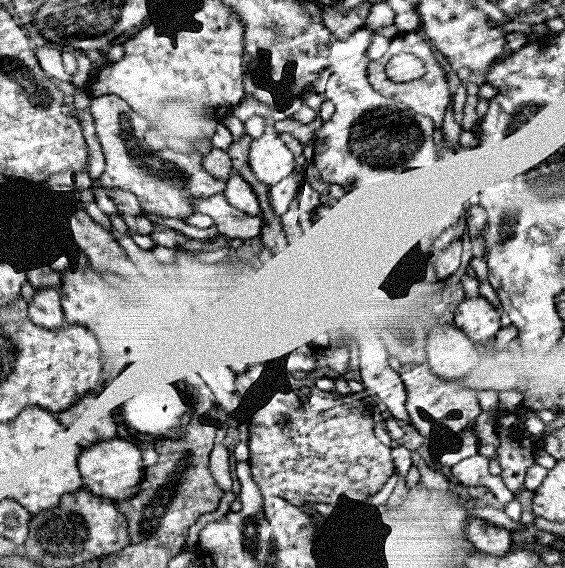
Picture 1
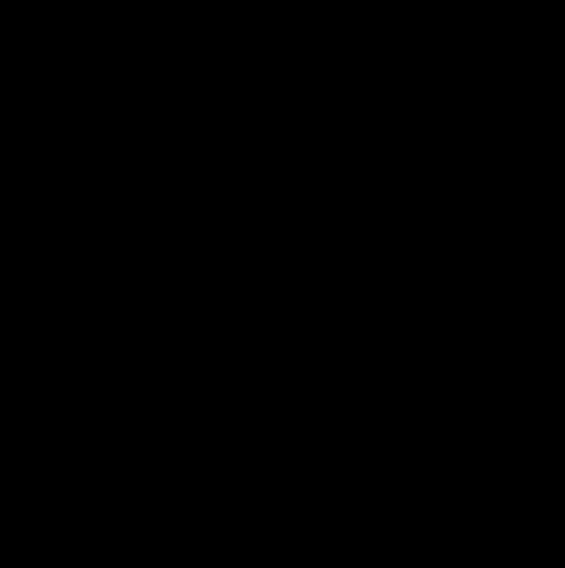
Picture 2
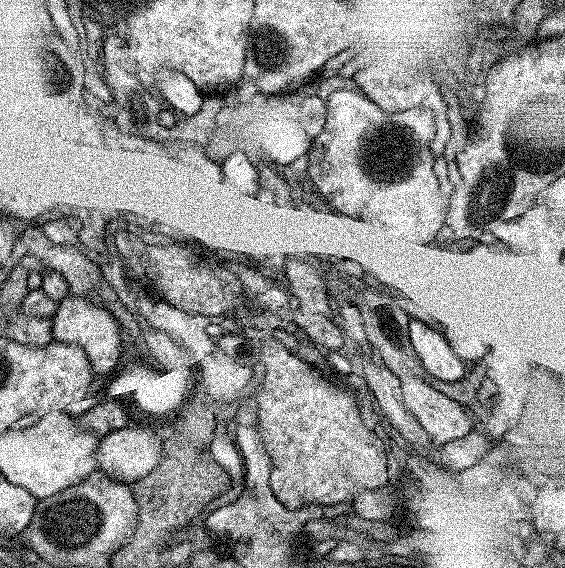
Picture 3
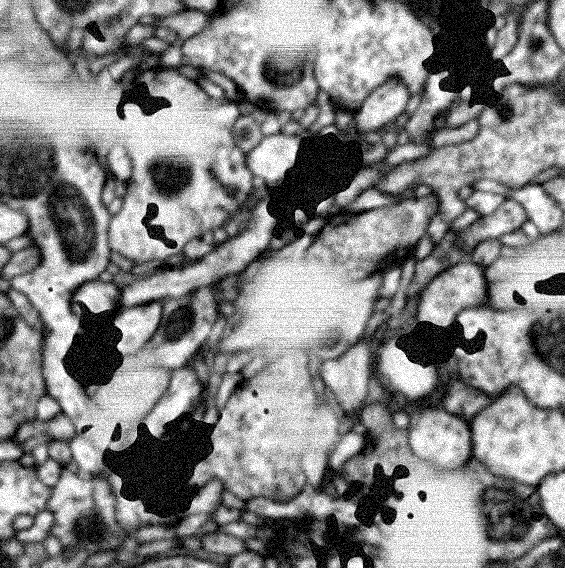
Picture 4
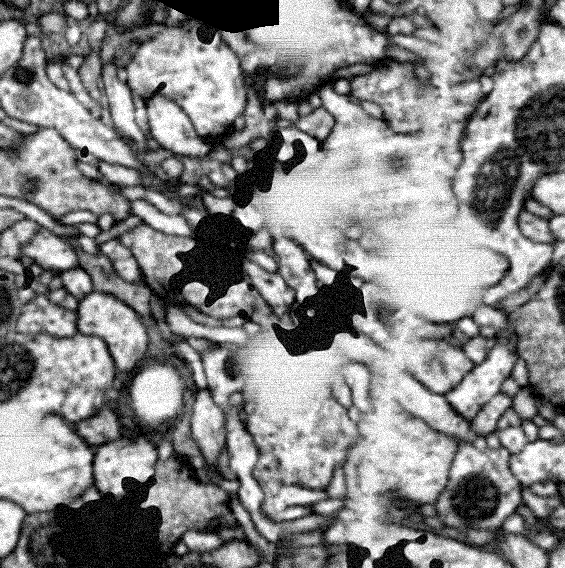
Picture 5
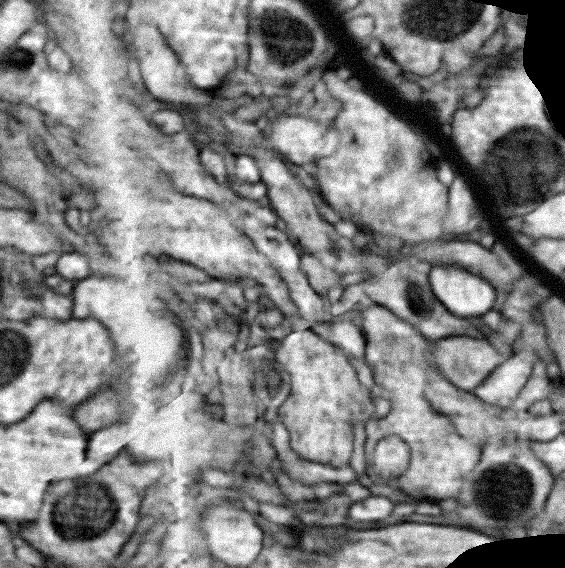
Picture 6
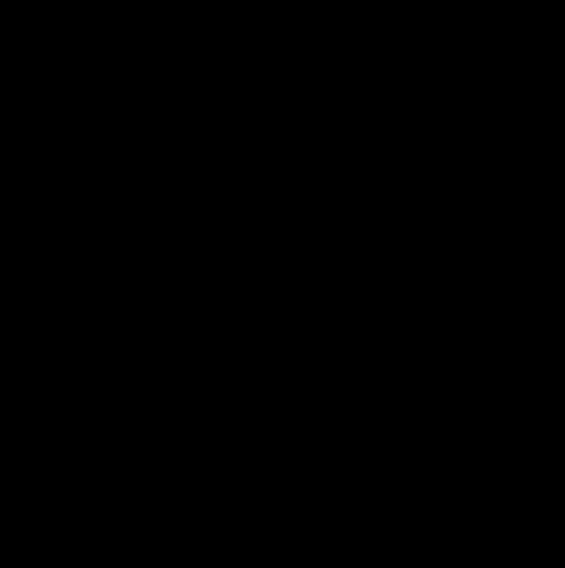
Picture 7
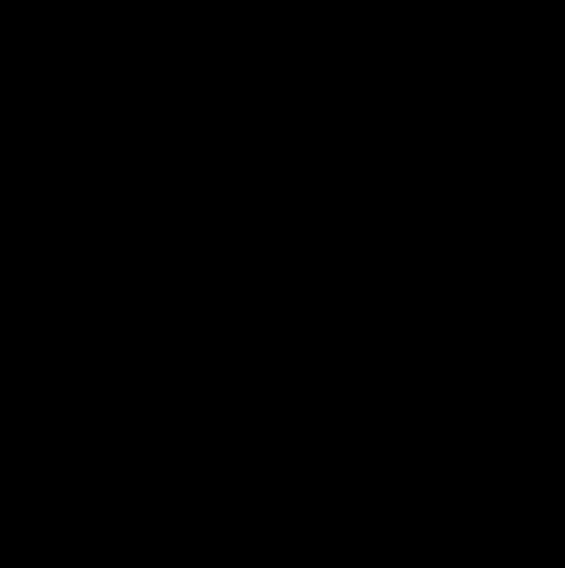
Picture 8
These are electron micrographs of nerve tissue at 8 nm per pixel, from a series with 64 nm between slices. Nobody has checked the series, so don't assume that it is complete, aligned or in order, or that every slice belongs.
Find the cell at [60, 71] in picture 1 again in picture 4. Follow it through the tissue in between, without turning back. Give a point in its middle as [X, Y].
[507, 36]

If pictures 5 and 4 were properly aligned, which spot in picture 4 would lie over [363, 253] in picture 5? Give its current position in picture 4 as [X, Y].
[201, 262]

